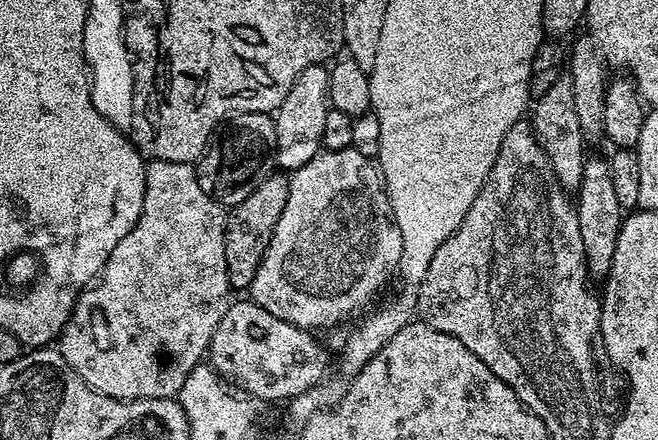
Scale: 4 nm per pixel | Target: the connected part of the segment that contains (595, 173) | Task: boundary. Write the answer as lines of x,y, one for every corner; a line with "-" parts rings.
589,155
585,159
582,182
580,187
575,189
574,203
578,214
578,226
582,230
582,250
586,250
589,277
607,277
614,258
614,246
620,223
624,221
626,212
618,202
612,179
610,179
610,166
603,155
601,157

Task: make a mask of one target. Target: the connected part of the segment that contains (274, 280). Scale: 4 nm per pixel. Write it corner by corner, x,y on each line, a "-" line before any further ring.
347,148
346,150
320,151
306,162
296,172
291,173
288,185
290,194
286,198
286,206
282,210
282,218
278,218
278,226
274,226
274,238
270,238
270,246
266,246
266,254
262,258
262,266
258,266
258,274
254,274
254,282
250,289
251,303
262,306
262,310
274,314
280,322
290,322
299,328
317,330
316,328
332,328
351,316
359,317
365,311
364,307
380,292
380,287
387,282
400,267
402,258
402,234
396,225
396,219
392,213
392,207
388,201
388,187
384,184
384,173
380,165
373,157
358,154
358,150

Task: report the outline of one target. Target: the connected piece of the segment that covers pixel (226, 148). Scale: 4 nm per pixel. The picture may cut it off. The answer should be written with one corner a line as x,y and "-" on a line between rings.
237,112
227,117
212,133
212,139
198,161
196,177
219,204
231,206
242,202
267,176
273,175
276,163
276,121
267,112

